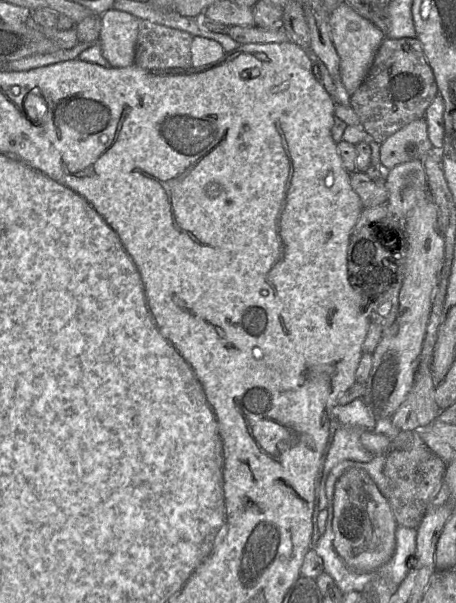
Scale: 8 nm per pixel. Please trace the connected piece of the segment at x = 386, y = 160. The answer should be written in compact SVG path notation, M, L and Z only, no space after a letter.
M424 117L401 128L380 146L380 160L385 171L412 160L423 160L433 151Z

